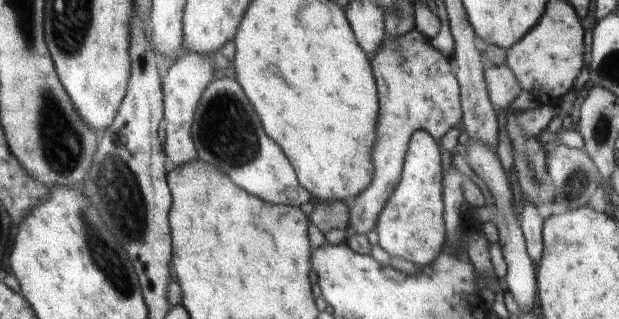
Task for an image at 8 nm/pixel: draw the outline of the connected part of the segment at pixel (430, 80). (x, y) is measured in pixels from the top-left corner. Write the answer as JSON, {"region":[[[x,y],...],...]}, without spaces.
{"region":[[[417,28],[401,36],[387,36],[383,46],[372,57],[373,76],[379,100],[379,118],[375,146],[371,150],[373,160],[372,186],[356,199],[350,200],[349,230],[357,234],[369,234],[379,221],[379,212],[387,206],[391,192],[399,186],[403,154],[408,152],[407,142],[415,130],[430,132],[437,144],[451,129],[464,120],[463,105],[459,104],[459,84],[447,58],[437,52]]]}

